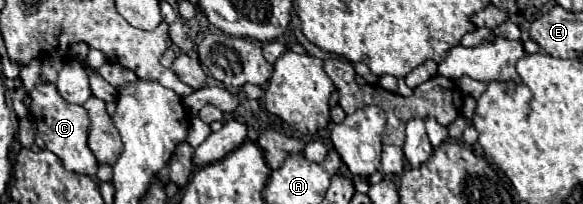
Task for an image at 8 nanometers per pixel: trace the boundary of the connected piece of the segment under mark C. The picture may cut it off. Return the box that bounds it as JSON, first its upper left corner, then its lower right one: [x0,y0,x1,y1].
[31,80,97,176]

